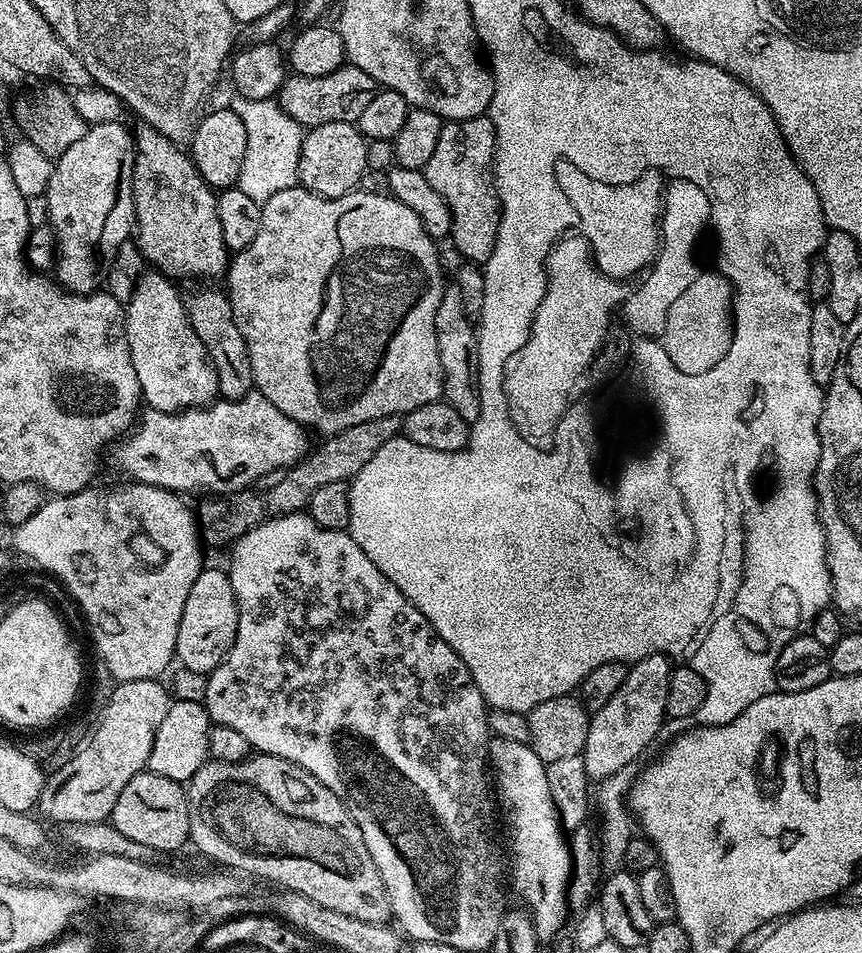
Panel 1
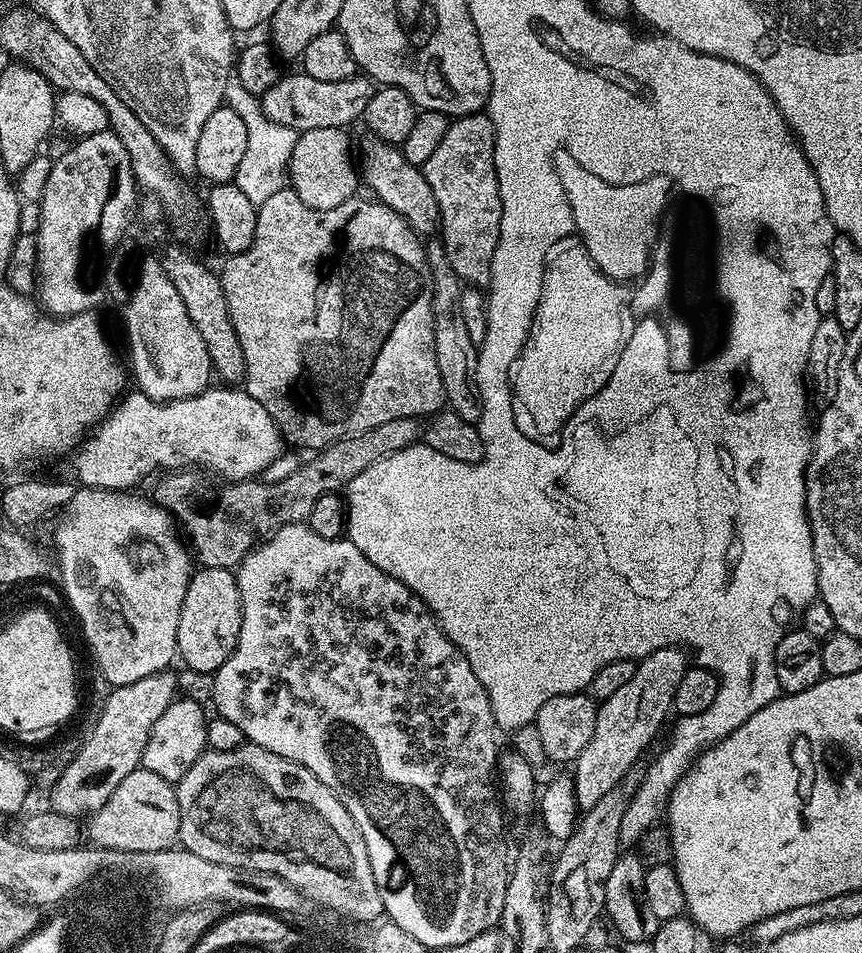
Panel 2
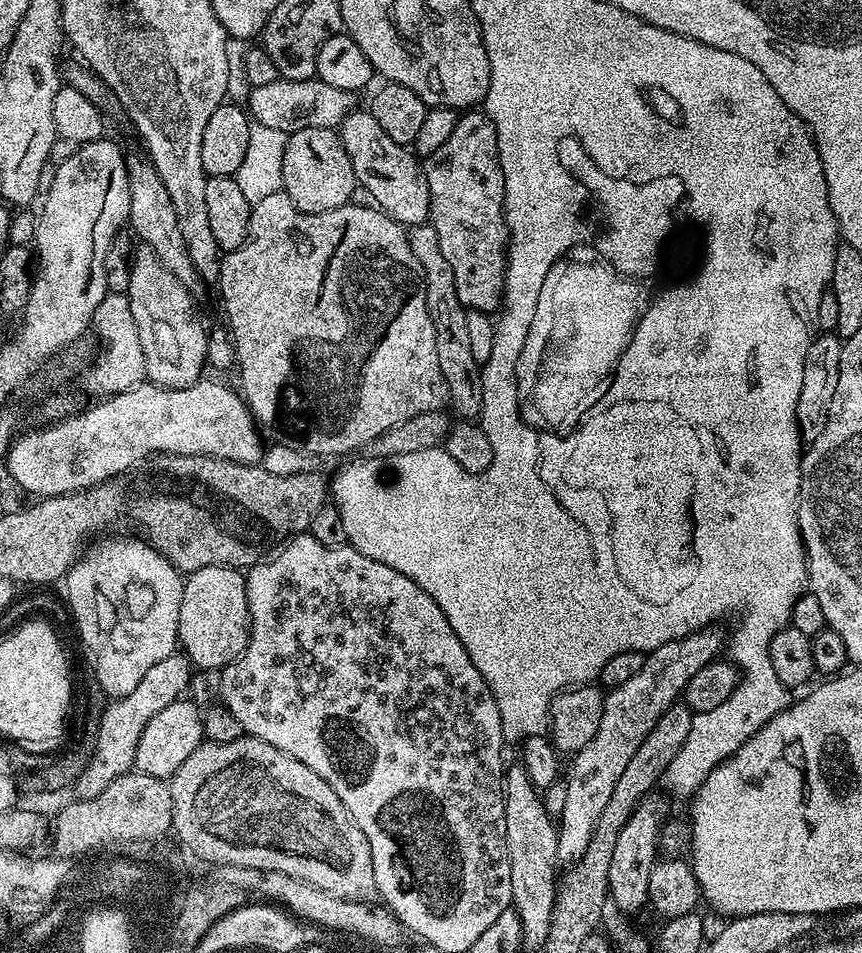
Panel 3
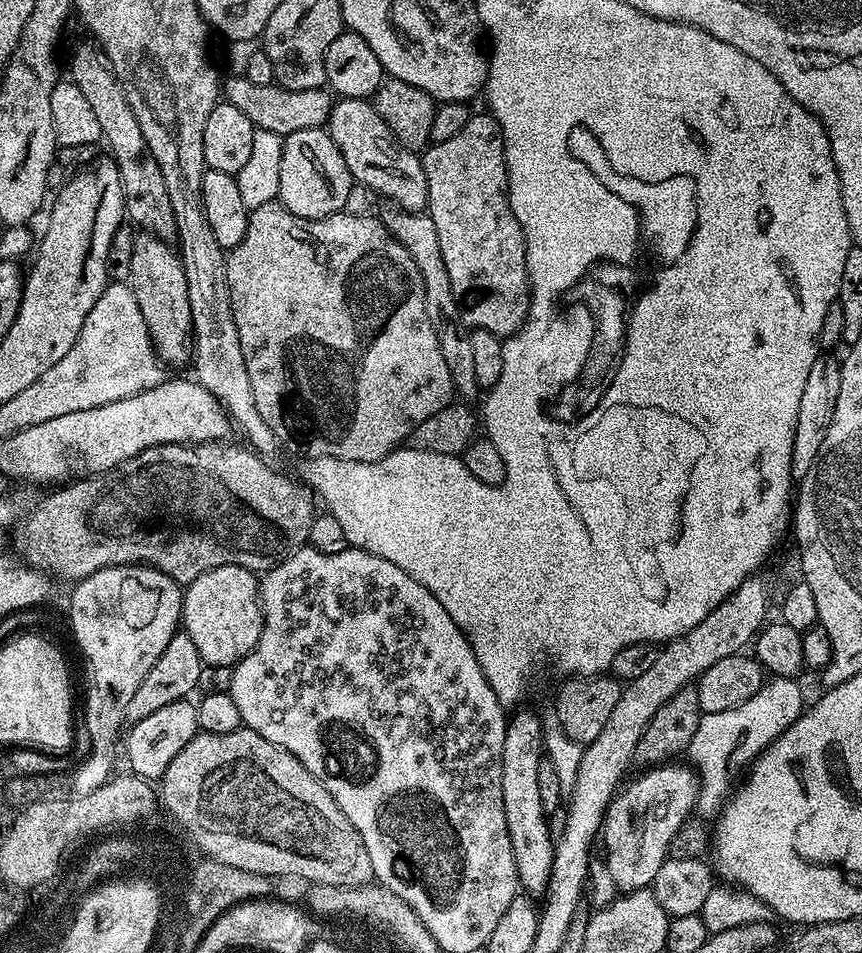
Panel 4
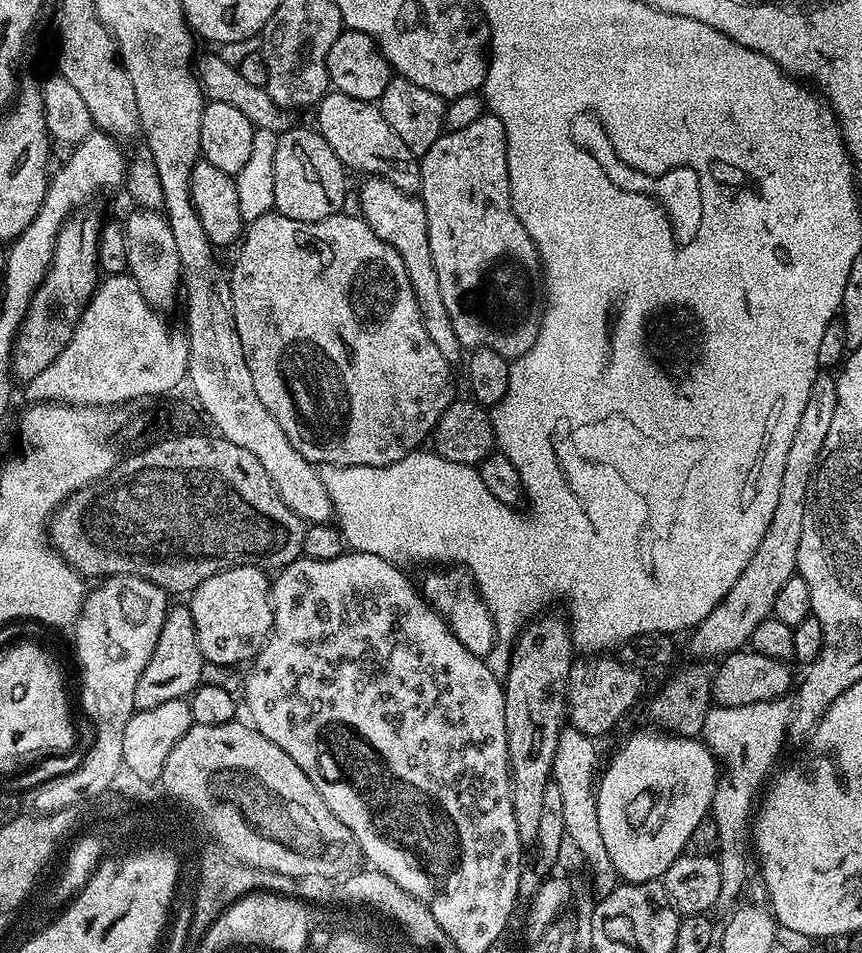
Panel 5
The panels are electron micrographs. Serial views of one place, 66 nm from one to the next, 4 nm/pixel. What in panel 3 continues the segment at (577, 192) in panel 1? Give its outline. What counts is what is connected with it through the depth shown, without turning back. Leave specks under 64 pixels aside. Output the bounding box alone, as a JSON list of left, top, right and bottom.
[560,139,685,272]

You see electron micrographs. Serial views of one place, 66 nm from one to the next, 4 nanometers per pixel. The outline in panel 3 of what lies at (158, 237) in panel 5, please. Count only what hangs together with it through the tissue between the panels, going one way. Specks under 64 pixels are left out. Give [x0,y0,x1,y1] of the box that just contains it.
[126,246,209,388]

